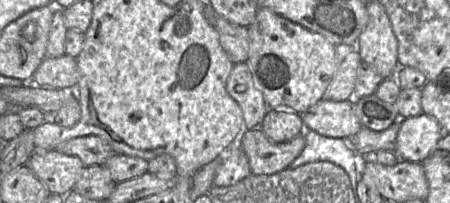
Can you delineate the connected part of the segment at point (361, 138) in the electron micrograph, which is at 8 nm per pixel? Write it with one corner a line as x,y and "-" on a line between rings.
397,114
396,122
393,122
386,130
373,131
362,127
355,135
345,139
358,155
377,150
394,152
399,127
404,119
406,118

